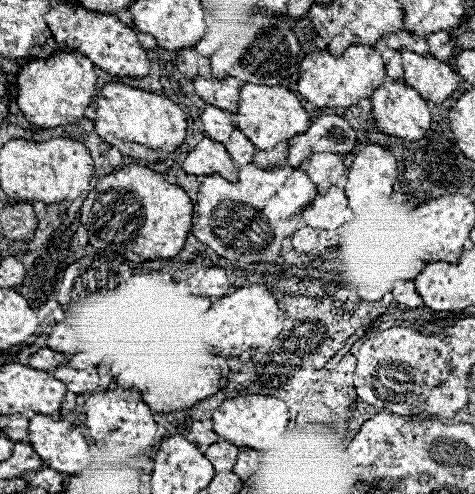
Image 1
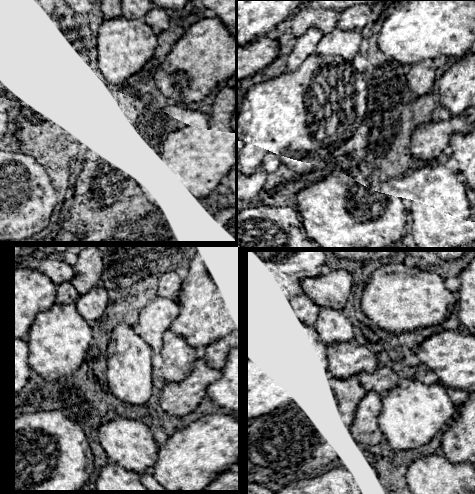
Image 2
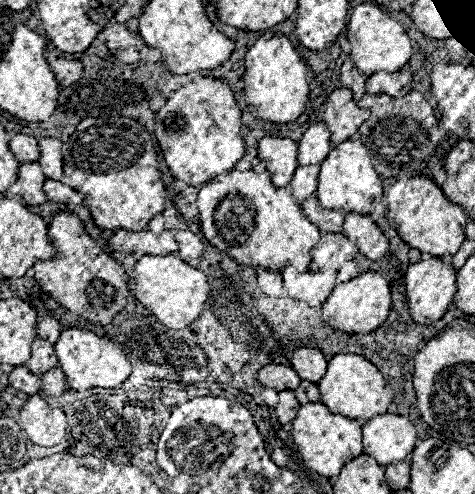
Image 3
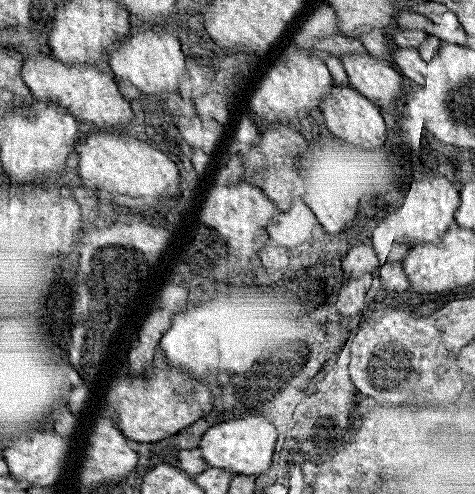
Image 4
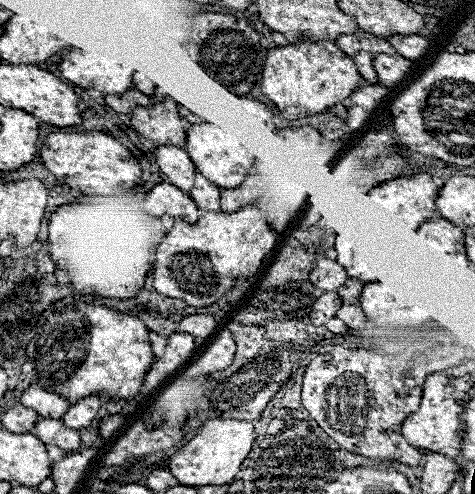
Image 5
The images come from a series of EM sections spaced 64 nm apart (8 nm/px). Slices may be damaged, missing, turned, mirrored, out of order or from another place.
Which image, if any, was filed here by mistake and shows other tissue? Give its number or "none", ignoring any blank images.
none

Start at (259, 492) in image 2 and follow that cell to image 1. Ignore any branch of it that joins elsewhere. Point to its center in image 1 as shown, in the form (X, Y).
(355, 17)

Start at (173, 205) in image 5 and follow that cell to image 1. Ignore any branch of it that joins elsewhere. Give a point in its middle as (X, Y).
(210, 157)

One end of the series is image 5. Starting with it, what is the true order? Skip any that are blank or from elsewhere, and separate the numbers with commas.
5, 3, 2, 4, 1

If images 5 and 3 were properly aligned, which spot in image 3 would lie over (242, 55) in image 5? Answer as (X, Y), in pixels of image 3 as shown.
(411, 148)

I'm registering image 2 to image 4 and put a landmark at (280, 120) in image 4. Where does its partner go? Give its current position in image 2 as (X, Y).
(189, 415)

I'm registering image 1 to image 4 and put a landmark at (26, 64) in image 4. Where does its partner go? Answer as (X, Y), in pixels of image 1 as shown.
(50, 3)

